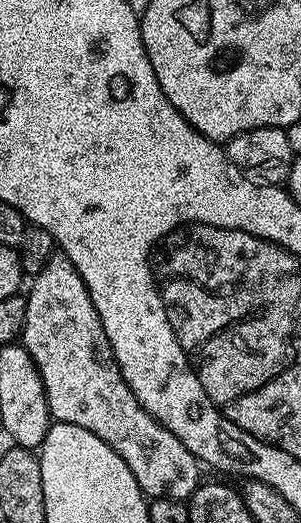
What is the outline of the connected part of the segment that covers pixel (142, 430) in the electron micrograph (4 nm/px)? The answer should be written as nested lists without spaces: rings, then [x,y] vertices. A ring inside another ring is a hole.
[[[53,255],[31,281],[28,293],[26,289],[26,323],[19,340],[38,367],[53,422],[86,427],[102,443],[114,447],[126,459],[126,467],[134,471],[145,497],[187,502],[202,483],[201,462],[186,451],[174,431],[166,431],[141,407],[126,379],[122,379],[106,331],[102,331],[102,319],[94,311],[90,291],[74,263],[63,255]]]

